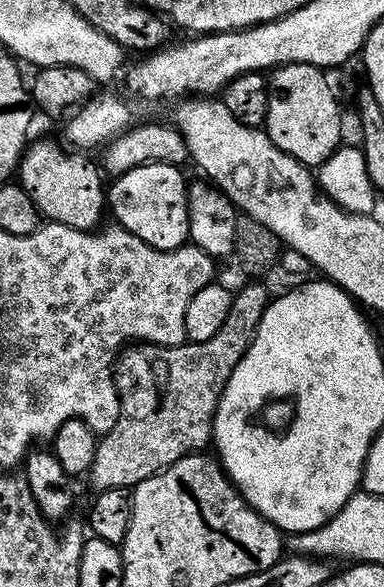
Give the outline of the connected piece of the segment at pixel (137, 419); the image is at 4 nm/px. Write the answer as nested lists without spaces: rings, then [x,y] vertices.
[[[262,281],[248,282],[251,282],[248,286],[234,291],[229,316],[225,316],[225,324],[221,324],[221,328],[217,328],[217,332],[209,340],[186,341],[181,346],[135,344],[124,349],[115,359],[113,373],[115,387],[119,393],[119,415],[117,424],[110,426],[95,443],[95,455],[89,471],[92,491],[133,488],[141,480],[159,474],[185,455],[208,449],[212,441],[211,429],[215,423],[215,409],[219,397],[223,395],[223,389],[233,368],[237,368],[249,344],[255,339],[255,333],[261,324],[261,316],[269,301],[269,293],[267,294],[266,288],[259,283]]]

